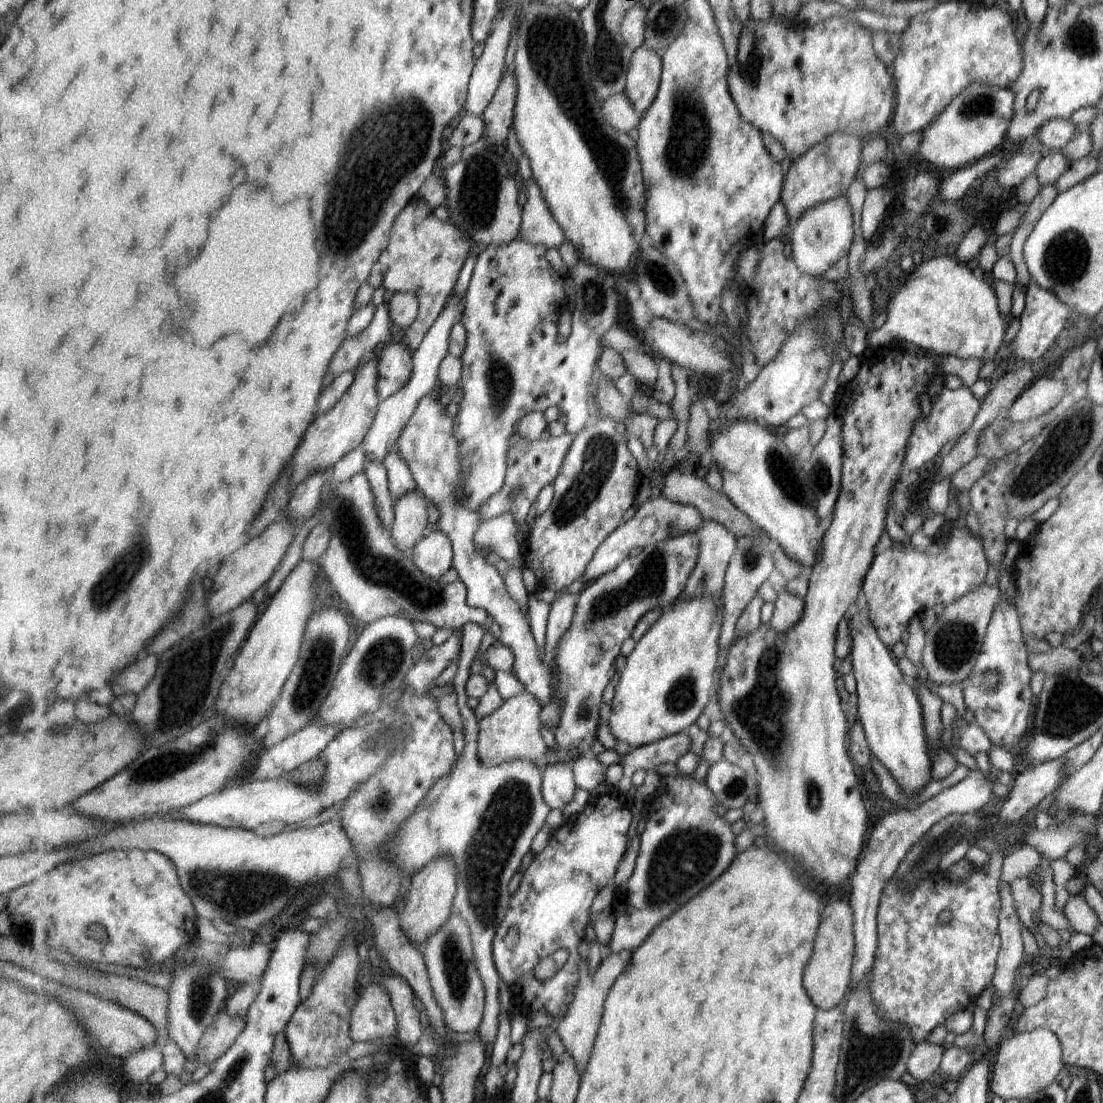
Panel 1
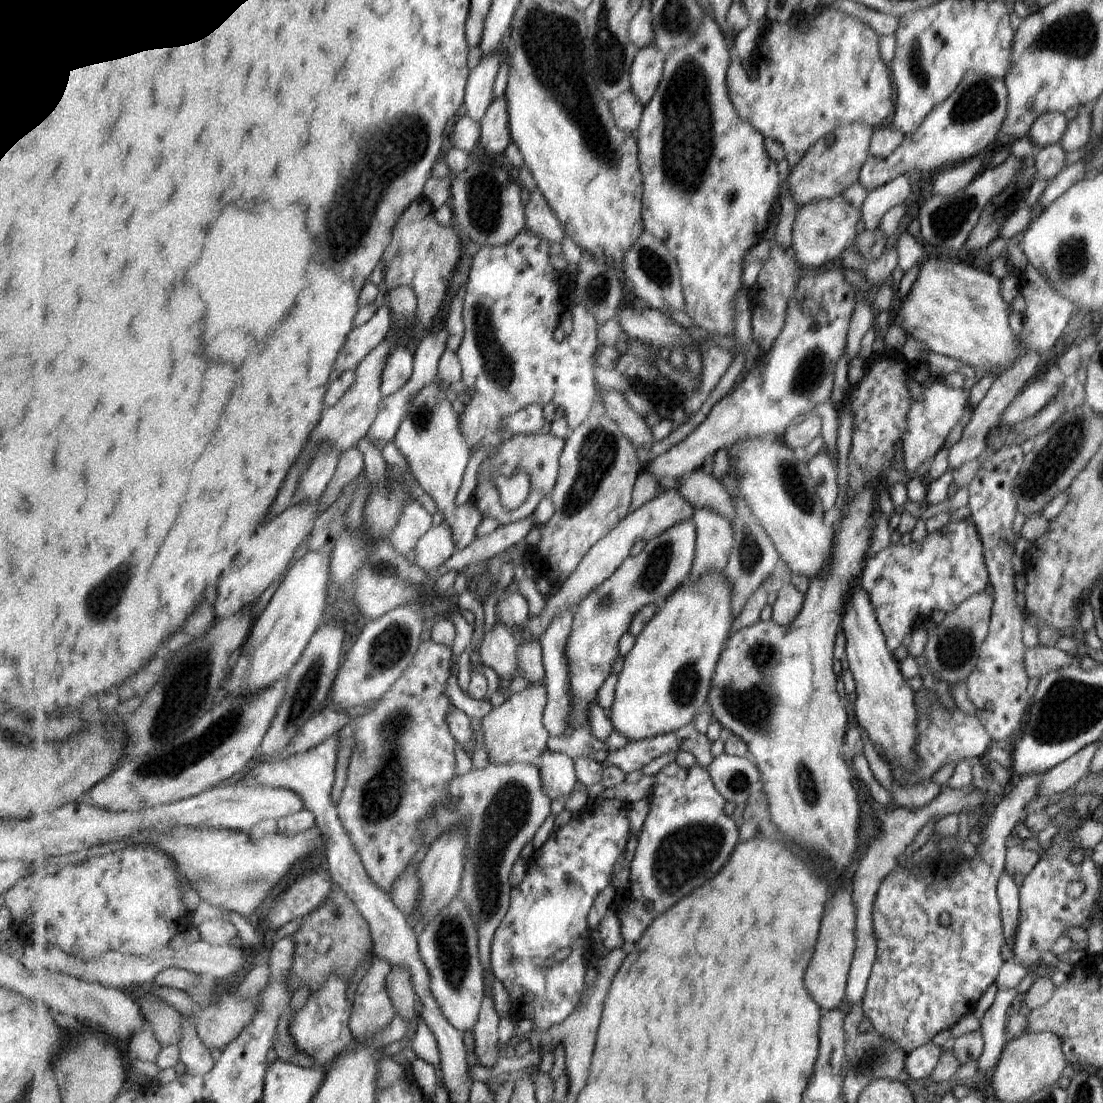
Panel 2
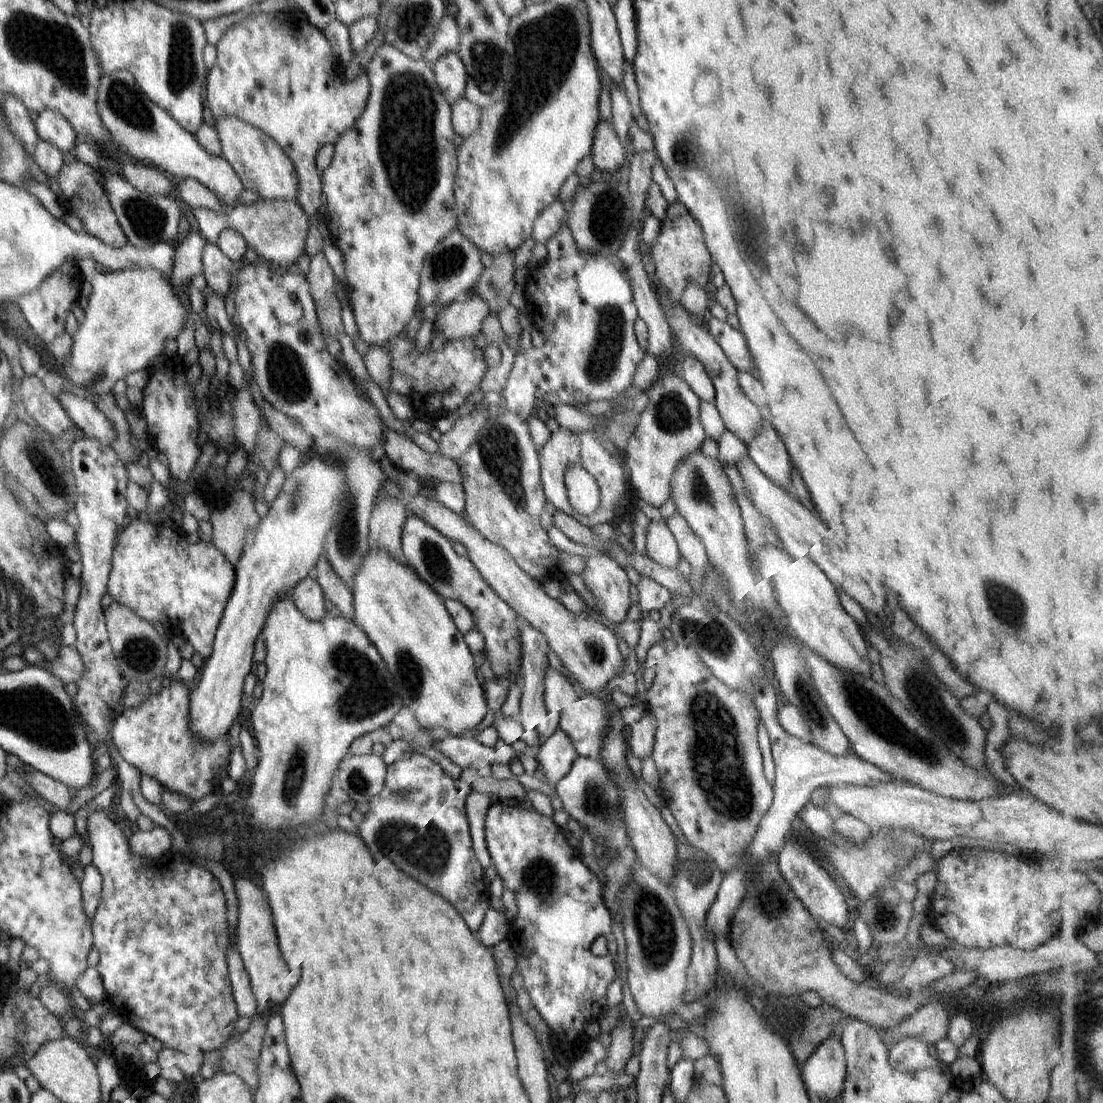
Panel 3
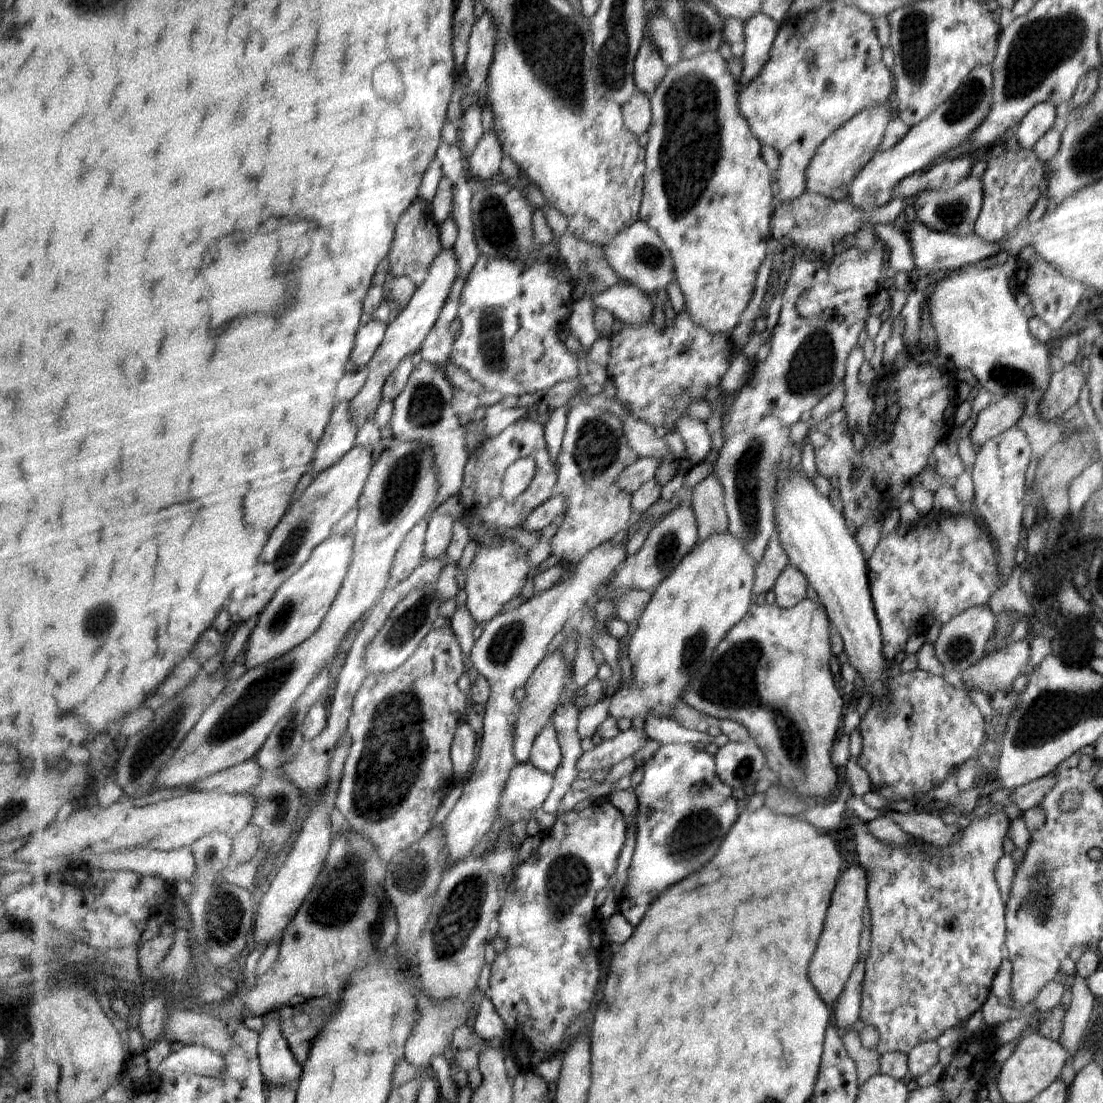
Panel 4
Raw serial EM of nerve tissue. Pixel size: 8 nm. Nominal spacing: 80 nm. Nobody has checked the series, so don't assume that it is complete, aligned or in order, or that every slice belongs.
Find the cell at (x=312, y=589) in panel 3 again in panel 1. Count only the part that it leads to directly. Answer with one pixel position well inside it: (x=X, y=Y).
(x=788, y=608)

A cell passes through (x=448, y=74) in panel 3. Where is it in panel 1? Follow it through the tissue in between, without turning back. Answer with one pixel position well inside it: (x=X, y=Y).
(x=643, y=76)

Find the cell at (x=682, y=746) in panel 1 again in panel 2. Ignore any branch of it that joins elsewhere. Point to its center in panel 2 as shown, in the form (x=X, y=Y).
(x=632, y=757)

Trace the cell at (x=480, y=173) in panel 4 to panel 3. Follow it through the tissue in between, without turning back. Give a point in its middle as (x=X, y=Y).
(x=607, y=153)

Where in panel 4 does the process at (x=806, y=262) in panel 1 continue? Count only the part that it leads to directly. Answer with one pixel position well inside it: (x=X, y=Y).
(x=813, y=222)

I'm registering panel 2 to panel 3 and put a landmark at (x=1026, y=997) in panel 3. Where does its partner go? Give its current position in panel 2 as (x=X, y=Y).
(x=81, y=1001)

